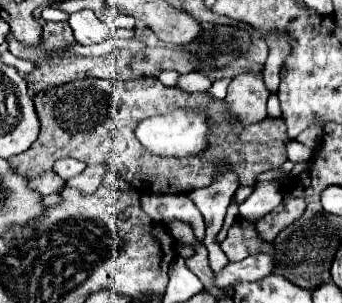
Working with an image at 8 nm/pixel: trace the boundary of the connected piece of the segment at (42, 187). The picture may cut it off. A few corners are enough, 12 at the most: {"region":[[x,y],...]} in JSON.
{"region":[[51,169],[31,177],[27,185],[41,195],[55,193],[63,187],[59,175]]}

